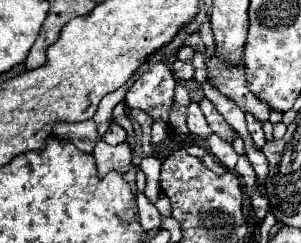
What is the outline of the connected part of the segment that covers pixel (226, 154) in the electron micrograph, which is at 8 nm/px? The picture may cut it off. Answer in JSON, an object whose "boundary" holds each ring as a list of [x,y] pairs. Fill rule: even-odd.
{"boundary":[[[212,134],[208,140],[210,140],[210,154],[216,156],[222,166],[226,166],[228,170],[232,170],[236,166],[236,162],[238,162],[238,154],[234,152],[232,144],[220,140],[216,134]]]}

